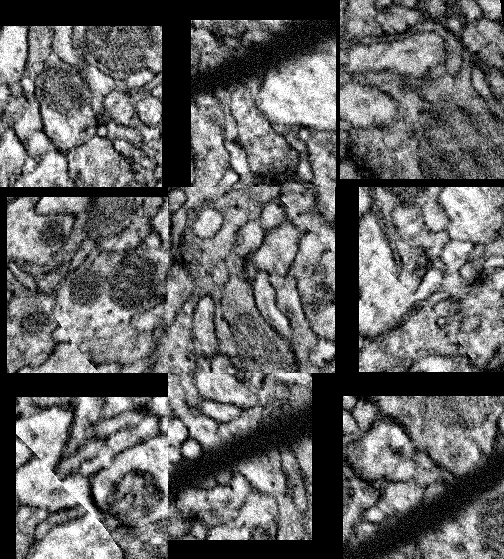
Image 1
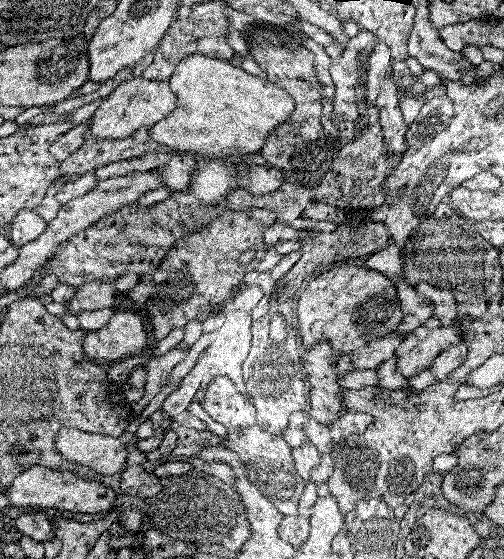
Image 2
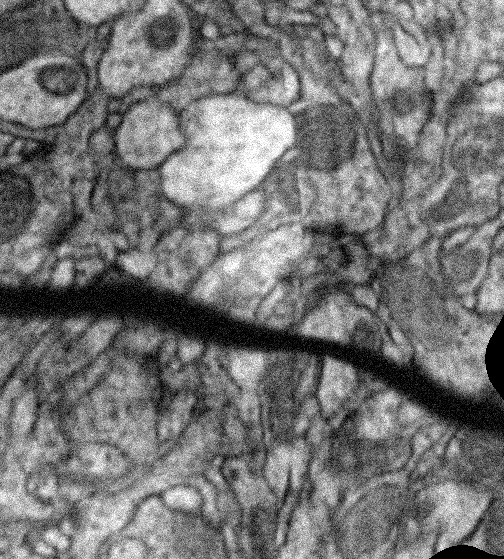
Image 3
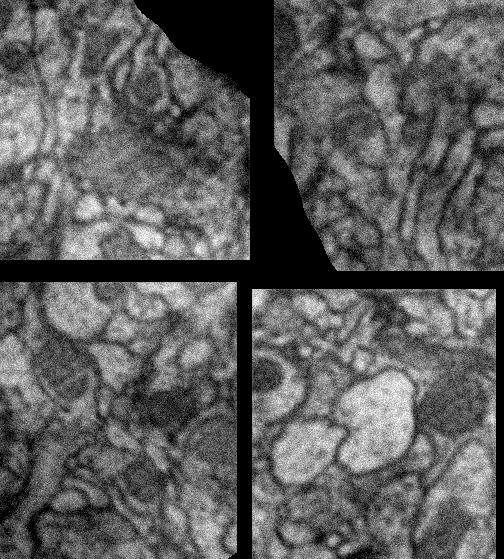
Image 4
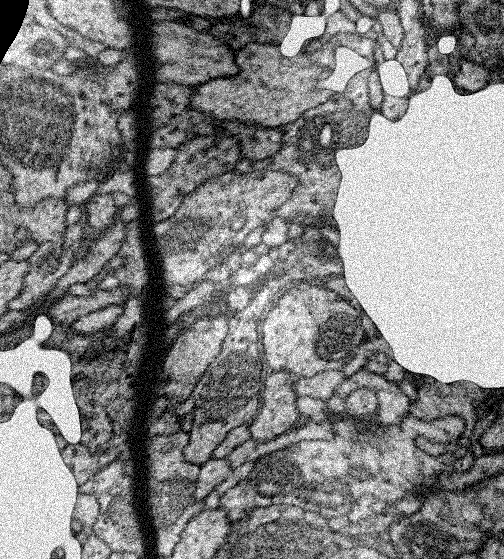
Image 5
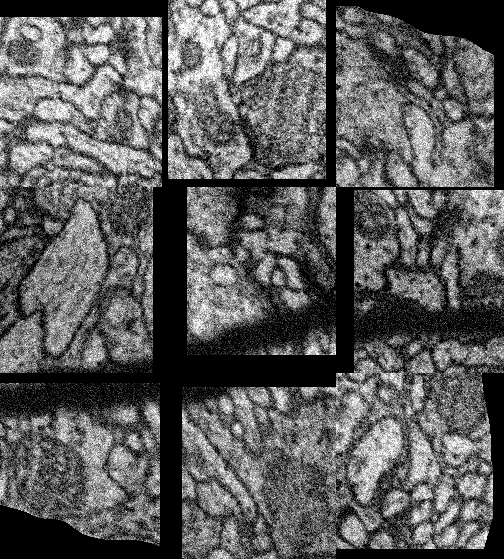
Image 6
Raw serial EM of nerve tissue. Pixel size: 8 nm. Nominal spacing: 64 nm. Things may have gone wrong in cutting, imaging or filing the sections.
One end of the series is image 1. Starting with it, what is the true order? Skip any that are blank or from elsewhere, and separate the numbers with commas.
1, 2, 6, 5, 3, 4

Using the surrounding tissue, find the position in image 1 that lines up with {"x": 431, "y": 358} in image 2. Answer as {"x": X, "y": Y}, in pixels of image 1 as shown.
{"x": 268, "y": 236}

